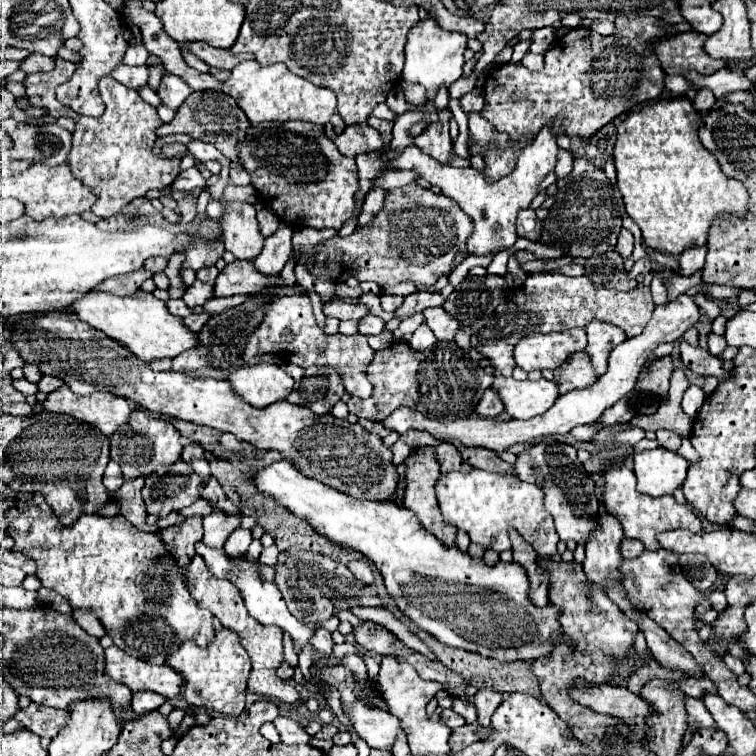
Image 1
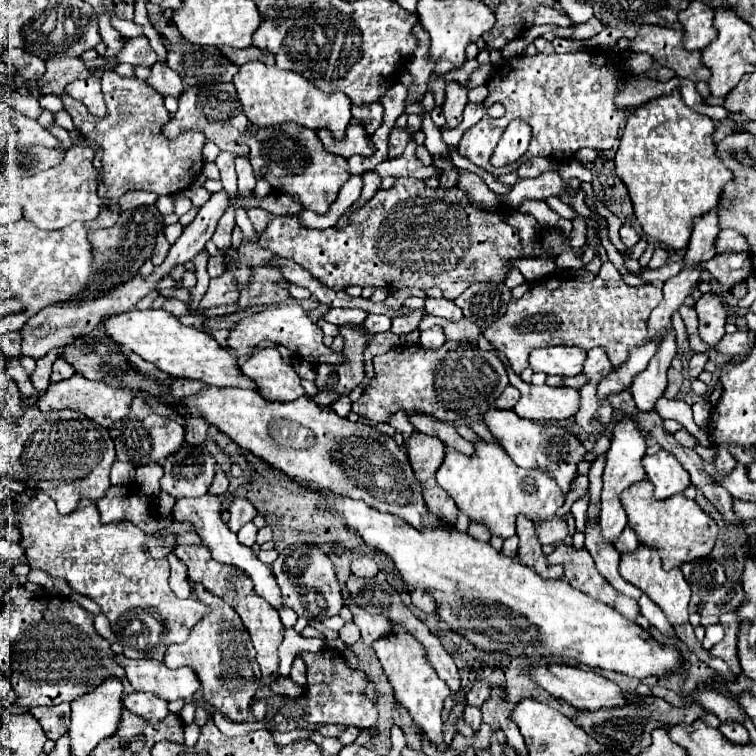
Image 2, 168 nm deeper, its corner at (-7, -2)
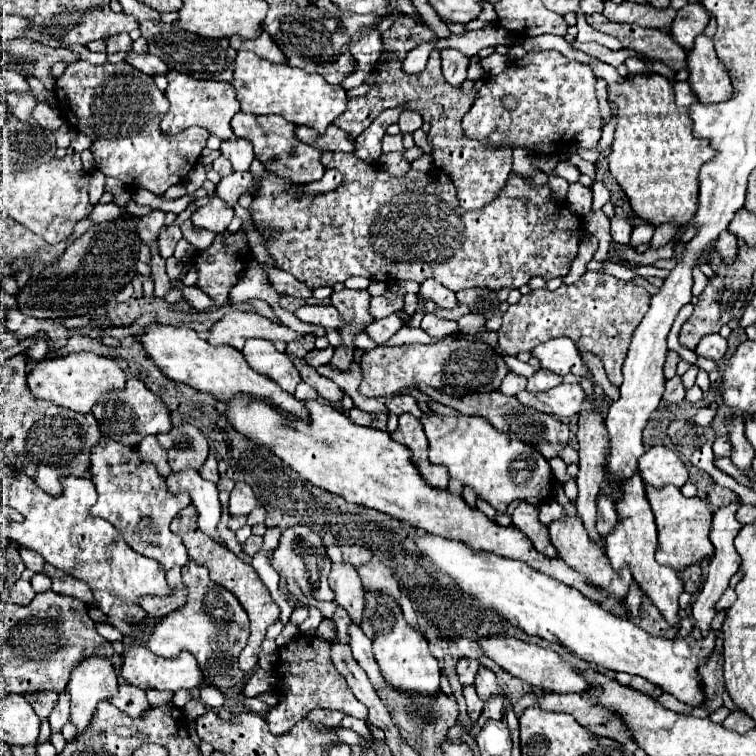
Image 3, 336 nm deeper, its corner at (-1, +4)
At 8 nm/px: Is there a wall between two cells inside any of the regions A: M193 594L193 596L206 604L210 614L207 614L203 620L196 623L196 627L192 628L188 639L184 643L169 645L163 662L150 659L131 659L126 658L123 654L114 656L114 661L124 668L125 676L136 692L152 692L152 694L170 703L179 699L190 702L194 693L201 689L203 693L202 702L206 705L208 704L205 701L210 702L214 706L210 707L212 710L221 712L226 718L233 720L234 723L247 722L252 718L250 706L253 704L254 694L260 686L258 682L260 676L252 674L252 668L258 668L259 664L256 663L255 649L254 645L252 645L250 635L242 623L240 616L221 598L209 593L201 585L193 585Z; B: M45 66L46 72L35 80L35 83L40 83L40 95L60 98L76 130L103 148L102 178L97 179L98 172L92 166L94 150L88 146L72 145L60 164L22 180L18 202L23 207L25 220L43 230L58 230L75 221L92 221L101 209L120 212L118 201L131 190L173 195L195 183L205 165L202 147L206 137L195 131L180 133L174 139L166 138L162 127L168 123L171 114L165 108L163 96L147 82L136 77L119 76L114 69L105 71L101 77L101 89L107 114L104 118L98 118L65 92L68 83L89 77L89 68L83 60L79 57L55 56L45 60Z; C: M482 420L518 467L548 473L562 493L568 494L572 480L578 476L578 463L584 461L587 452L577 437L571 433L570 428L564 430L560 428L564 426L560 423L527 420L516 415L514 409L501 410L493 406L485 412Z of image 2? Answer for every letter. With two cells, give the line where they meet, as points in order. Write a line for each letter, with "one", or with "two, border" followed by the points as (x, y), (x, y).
A: two, border (162, 662), (172, 668), (187, 665), (195, 673), (201, 688)
B: two, border (97, 179), (96, 193), (101, 208)
C: one

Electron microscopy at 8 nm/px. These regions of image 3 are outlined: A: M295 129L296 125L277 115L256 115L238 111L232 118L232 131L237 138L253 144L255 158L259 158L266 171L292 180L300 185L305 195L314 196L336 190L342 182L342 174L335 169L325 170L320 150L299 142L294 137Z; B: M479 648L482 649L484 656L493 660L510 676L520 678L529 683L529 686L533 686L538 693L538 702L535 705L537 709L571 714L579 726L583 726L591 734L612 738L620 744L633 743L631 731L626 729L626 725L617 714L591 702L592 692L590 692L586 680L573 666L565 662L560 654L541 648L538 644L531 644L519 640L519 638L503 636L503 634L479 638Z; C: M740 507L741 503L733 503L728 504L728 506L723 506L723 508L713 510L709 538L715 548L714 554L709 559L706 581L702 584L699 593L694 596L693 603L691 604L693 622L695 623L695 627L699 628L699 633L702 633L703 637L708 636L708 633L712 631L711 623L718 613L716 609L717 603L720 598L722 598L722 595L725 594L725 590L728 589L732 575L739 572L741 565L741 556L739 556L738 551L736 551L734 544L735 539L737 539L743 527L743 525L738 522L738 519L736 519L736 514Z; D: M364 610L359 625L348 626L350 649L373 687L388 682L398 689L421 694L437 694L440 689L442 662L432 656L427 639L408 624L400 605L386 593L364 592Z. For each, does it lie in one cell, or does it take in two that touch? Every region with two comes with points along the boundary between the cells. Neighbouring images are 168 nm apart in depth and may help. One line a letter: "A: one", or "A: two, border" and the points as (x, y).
A: two, border (325, 170), (319, 179), (300, 186)
B: two, border (589, 691), (562, 693), (541, 690), (537, 692)
C: one
D: two, border (359, 625), (363, 634), (371, 642), (374, 661), (385, 680)

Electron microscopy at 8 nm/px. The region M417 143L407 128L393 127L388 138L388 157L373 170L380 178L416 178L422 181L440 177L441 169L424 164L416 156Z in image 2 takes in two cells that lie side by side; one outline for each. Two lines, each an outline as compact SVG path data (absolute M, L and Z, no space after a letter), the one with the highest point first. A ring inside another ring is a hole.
M393 127L388 138L389 159L401 156L401 154L404 153L404 149L406 149L406 145L408 145L408 142L410 142L411 139L413 139L413 136L409 134L407 128L401 129Z
M411 139L404 149L404 153L397 158L391 158L382 161L373 170L380 178L416 178L422 181L428 180L429 178L440 177L441 169L437 166L430 165L424 166L424 164L416 156L417 143Z

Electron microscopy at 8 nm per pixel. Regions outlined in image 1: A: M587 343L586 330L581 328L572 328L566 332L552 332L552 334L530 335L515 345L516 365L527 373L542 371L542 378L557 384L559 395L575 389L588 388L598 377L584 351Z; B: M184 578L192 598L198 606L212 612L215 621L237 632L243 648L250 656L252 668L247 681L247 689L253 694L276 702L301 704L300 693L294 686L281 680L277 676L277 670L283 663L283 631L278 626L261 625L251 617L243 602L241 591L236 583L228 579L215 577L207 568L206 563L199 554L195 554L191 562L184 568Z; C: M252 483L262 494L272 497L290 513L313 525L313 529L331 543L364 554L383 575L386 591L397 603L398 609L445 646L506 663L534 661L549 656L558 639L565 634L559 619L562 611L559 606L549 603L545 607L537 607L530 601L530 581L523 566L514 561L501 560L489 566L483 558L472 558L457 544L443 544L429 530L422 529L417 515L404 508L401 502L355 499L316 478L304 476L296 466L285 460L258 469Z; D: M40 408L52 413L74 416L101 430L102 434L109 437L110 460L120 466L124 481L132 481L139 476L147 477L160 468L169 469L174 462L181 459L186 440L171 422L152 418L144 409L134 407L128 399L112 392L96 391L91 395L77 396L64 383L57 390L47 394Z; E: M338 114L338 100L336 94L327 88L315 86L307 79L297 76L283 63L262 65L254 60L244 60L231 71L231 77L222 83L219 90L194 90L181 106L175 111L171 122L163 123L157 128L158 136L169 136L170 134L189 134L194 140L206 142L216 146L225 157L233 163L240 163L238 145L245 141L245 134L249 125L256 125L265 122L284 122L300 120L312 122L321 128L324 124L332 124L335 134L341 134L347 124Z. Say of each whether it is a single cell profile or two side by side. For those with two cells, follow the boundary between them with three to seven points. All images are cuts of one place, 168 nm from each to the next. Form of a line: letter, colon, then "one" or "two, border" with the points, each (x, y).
A: two, border (583, 351), (573, 353), (554, 368), (541, 370)
B: one
C: one
D: two, border (133, 406), (127, 420), (109, 437)
E: two, border (222, 89), (223, 92), (236, 101), (236, 104), (250, 124)

